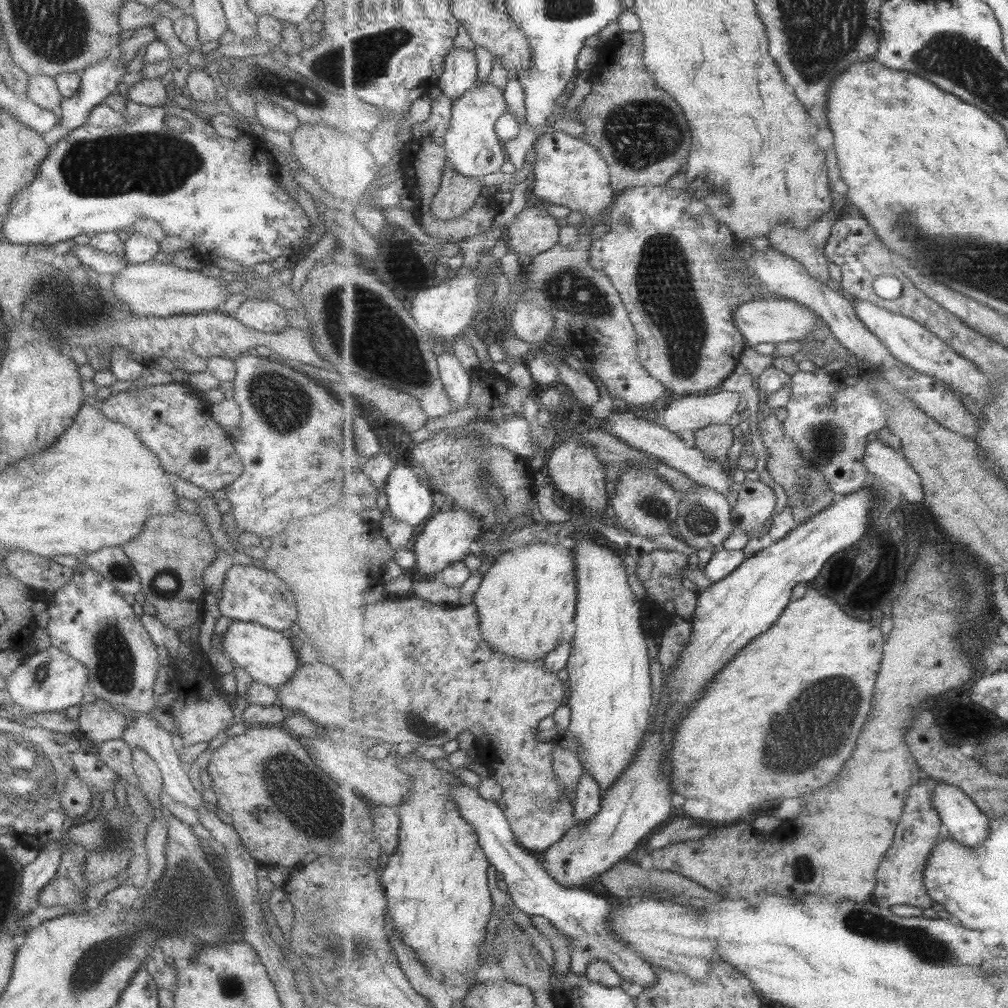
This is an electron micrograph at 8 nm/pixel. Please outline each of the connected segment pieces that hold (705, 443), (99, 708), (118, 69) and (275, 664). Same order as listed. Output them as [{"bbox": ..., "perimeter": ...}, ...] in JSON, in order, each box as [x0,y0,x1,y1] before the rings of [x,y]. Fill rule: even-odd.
[{"bbox":[695,424,734,462],"perimeter":[[[717,424],[700,429],[695,437],[696,446],[711,458],[721,462],[728,460],[728,452],[734,446],[734,429],[729,424]]]},{"bbox":[79,702,128,742],"perimeter":[[[98,702],[81,705],[79,716],[79,732],[92,742],[123,739],[128,728],[126,716]]]},{"bbox":[58,51,127,132],"perimeter":[[[117,51],[98,61],[98,63],[88,66],[88,69],[81,73],[81,85],[78,92],[74,94],[74,96],[62,101],[61,108],[58,111],[60,116],[60,122],[58,122],[58,124],[70,132],[88,122],[88,113],[90,113],[95,106],[104,102],[104,99],[109,94],[118,90],[118,82],[123,80],[125,74],[127,74],[127,66],[125,66],[124,61],[120,59]]]},{"bbox":[217,620,302,689],"perimeter":[[[234,620],[217,643],[233,664],[240,665],[240,668],[252,675],[253,681],[271,686],[273,689],[286,684],[302,664],[287,633],[266,628],[255,622]]]}]

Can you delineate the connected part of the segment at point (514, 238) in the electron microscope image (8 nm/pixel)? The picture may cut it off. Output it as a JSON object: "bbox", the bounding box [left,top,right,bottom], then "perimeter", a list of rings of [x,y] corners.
{"bbox":[509,202,562,257],"perimeter":[[[530,202],[509,224],[509,245],[519,256],[538,257],[560,242],[562,226],[546,209],[546,202]]]}

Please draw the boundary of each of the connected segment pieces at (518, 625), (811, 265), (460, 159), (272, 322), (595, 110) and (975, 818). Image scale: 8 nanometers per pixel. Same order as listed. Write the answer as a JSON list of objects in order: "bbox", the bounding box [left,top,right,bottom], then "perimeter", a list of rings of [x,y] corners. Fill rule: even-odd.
[{"bbox":[476,543,579,662],"perimeter":[[[522,543],[500,556],[476,593],[484,637],[492,649],[524,662],[546,659],[574,632],[579,604],[574,544]]]},{"bbox":[768,212,837,286],"perimeter":[[[831,212],[806,229],[798,229],[786,222],[778,225],[768,238],[774,248],[796,258],[815,278],[832,286],[832,274],[829,275],[831,261],[827,258],[826,246],[832,238],[837,219]]]},{"bbox":[444,81,509,177],"perimeter":[[[479,81],[466,95],[454,100],[452,128],[444,136],[444,147],[456,171],[464,176],[484,177],[502,171],[508,162],[505,142],[497,131],[498,120],[509,112],[507,96],[494,82]],[[507,152],[507,154],[506,154]]]},{"bbox":[235,297,291,333],"perimeter":[[[273,297],[268,300],[247,300],[238,308],[235,317],[258,332],[276,333],[291,327],[288,310],[276,304]]]},{"bbox":[578,30,694,193],"perimeter":[[[640,30],[635,32],[621,31],[614,36],[608,44],[602,47],[600,51],[600,69],[592,73],[592,92],[587,95],[585,100],[582,102],[580,106],[581,114],[578,118],[579,125],[585,125],[587,128],[582,138],[587,141],[588,144],[593,144],[594,146],[599,147],[600,152],[603,153],[604,158],[606,158],[610,165],[612,172],[612,186],[619,193],[638,187],[657,187],[668,184],[668,182],[672,180],[673,176],[679,172],[686,171],[686,168],[688,167],[686,164],[690,162],[690,152],[692,152],[692,144],[694,144],[692,128],[690,128],[690,122],[688,122],[688,118],[686,118],[684,108],[676,102],[676,98],[674,98],[674,96],[670,96],[670,92],[660,88],[658,81],[656,81],[656,77],[653,76],[651,70],[648,69],[646,60],[644,60],[644,54],[646,54],[646,46],[644,46],[644,42],[646,42],[646,35],[644,35]],[[648,104],[650,104],[650,106],[658,106],[658,112],[648,112],[648,114],[646,114],[646,112],[642,112],[642,110],[646,110],[646,106],[648,106]]]},{"bbox":[934,782,991,848],"perimeter":[[[940,782],[934,798],[935,808],[944,822],[943,836],[952,836],[956,842],[968,848],[978,848],[990,838],[991,819],[964,789]]]}]

